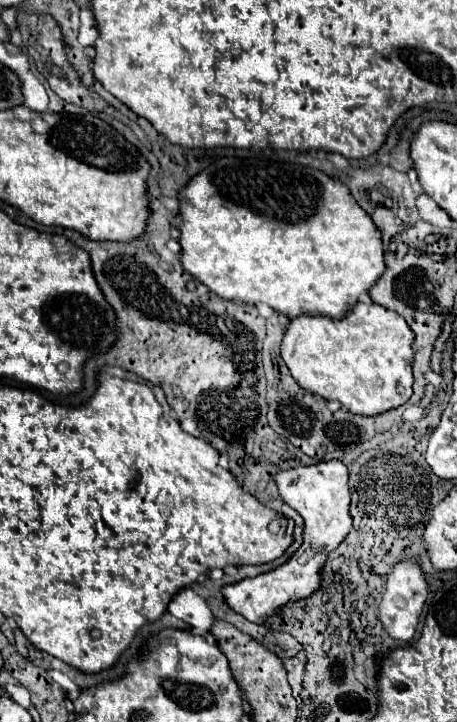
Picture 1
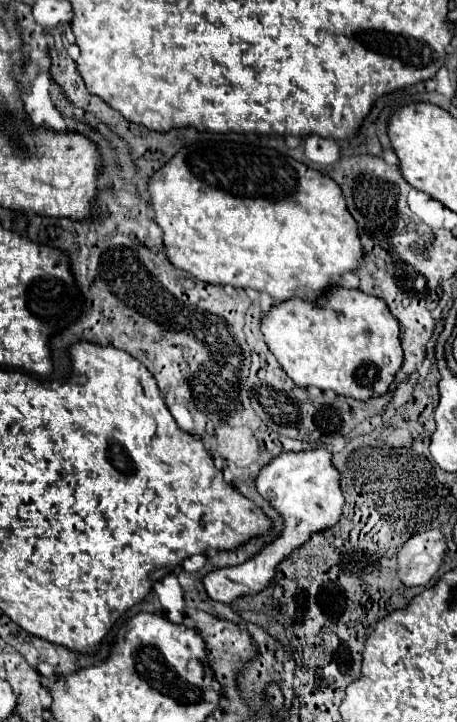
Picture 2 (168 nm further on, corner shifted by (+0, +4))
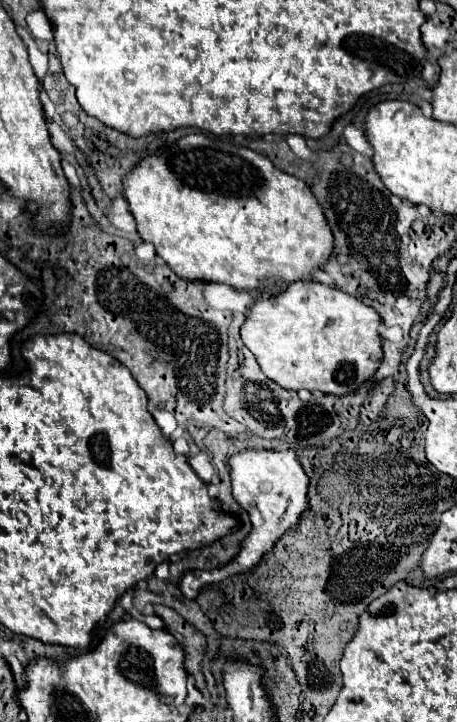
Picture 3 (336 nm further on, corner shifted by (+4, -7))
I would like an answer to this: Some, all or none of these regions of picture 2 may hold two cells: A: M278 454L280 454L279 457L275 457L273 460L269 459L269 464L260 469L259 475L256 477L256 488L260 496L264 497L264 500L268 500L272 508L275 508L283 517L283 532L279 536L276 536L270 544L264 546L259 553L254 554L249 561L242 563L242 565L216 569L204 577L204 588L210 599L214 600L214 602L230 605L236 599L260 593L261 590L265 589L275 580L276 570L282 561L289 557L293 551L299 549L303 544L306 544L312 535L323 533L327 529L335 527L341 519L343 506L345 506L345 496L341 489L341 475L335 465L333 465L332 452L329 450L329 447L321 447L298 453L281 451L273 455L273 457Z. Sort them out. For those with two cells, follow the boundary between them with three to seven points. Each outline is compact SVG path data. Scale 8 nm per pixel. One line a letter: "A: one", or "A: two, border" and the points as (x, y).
A: one

